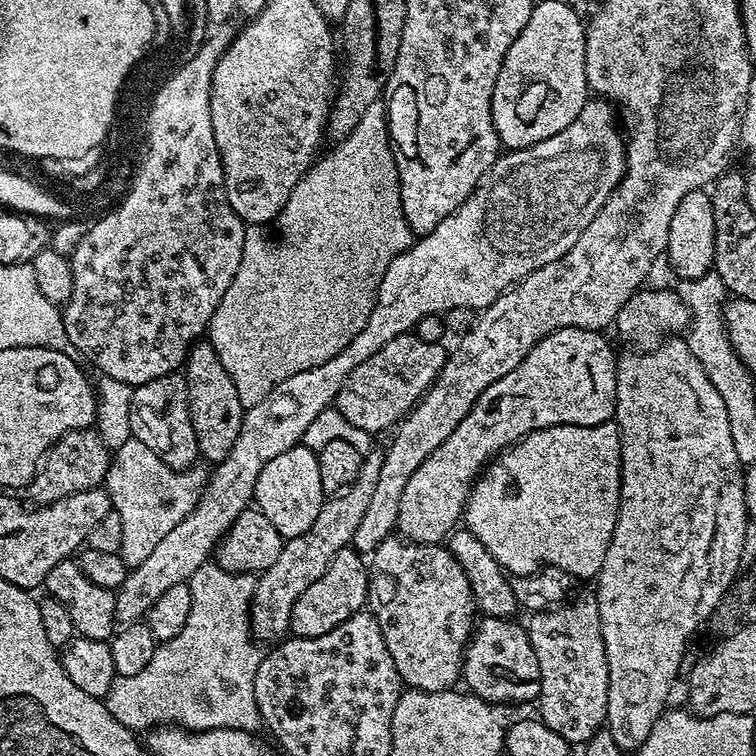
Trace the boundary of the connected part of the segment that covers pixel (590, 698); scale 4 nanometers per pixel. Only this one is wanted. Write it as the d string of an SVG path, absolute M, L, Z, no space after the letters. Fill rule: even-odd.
M577 595L549 612L533 612L526 627L540 667L539 719L573 746L587 744L608 719L608 663L595 595Z

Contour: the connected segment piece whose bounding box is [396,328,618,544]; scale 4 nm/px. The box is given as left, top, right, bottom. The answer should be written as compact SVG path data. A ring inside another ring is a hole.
M559 328L542 338L510 370L510 374L502 374L498 382L486 386L474 402L470 414L454 426L454 434L434 450L414 470L410 482L406 482L406 490L402 490L402 502L398 502L398 522L396 532L405 540L413 544L444 544L452 535L454 529L461 523L464 508L468 504L468 495L482 469L493 458L500 455L504 449L517 444L524 436L529 436L534 430L542 430L559 424L573 424L574 426L598 426L609 423L616 415L616 362L617 353L612 353L608 340L600 332L591 332L581 328Z

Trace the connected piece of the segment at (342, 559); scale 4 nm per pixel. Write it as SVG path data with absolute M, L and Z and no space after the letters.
M349 546L338 550L334 562L313 582L294 602L294 610L290 614L290 632L292 636L318 638L322 634L330 634L334 626L342 626L346 618L361 611L368 603L368 564L365 557Z

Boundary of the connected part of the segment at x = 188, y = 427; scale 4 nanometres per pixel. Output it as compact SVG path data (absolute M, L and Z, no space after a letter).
M171 372L162 378L154 378L133 387L130 402L130 430L132 439L150 446L166 466L179 472L197 463L200 451L194 438L194 426L190 422L188 405L188 381L180 372Z

